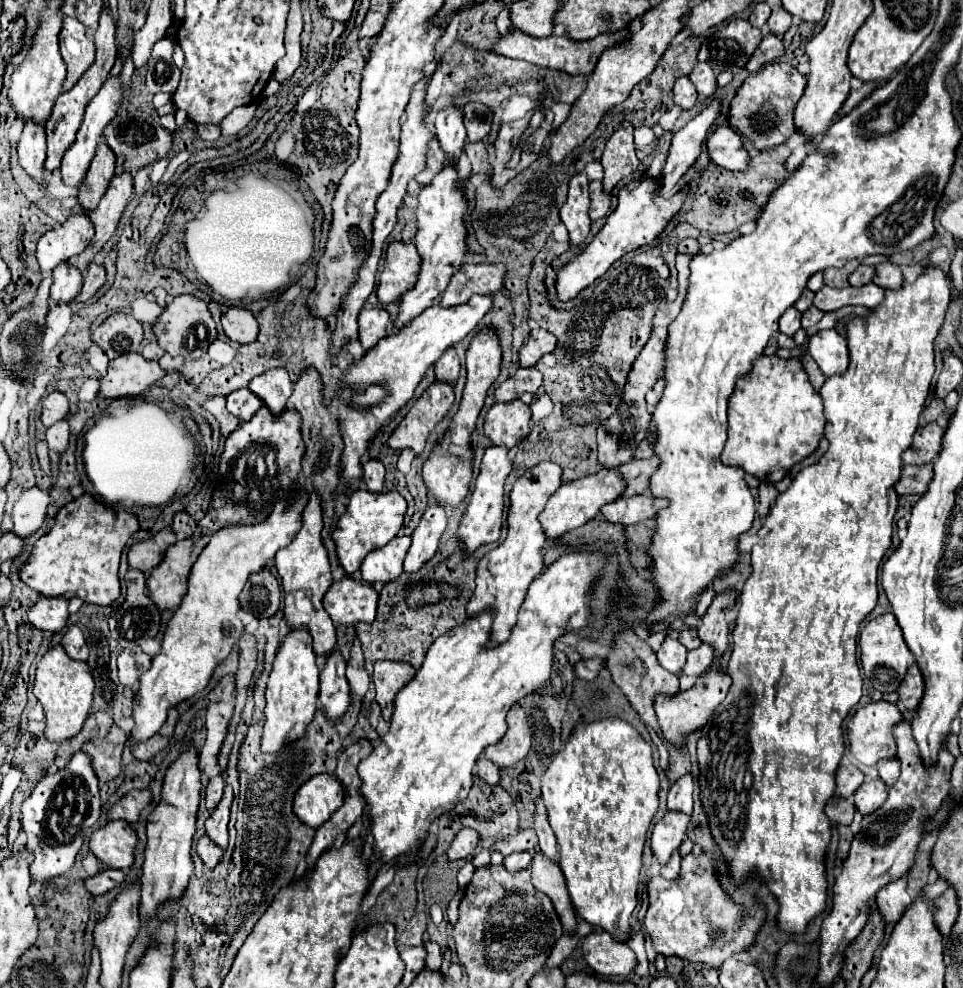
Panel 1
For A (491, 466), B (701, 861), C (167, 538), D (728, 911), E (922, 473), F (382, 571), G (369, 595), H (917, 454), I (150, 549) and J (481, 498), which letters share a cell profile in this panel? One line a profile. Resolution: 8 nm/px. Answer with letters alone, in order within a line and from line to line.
A J
B D
C I
E
F
G
H

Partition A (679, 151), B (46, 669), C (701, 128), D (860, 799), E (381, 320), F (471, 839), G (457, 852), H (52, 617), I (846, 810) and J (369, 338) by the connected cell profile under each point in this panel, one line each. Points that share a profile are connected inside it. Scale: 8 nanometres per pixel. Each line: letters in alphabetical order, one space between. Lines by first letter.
A C
B
D
E J
F G
H
I

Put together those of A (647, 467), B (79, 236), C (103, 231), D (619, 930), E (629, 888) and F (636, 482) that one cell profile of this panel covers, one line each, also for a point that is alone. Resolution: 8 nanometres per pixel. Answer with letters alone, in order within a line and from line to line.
A F
B
C
D E

